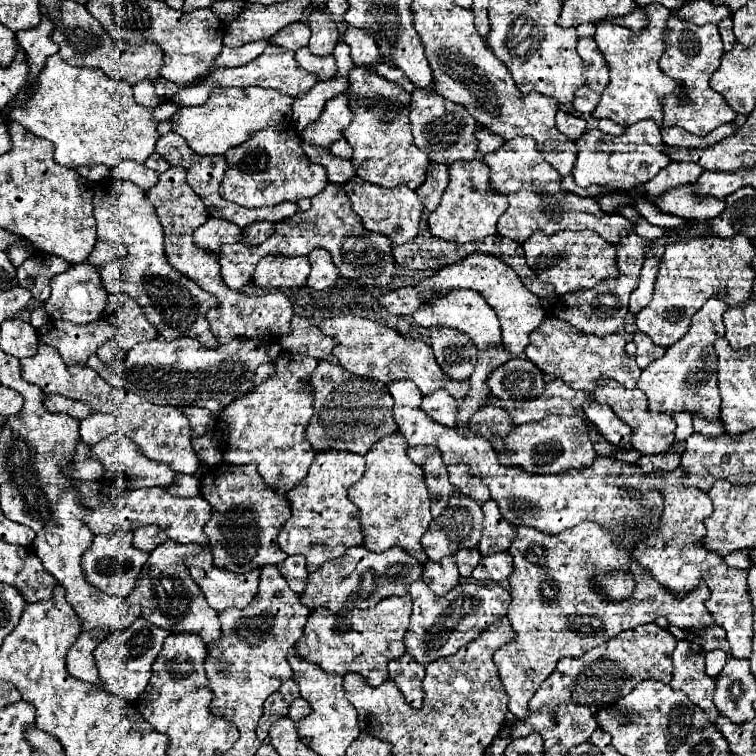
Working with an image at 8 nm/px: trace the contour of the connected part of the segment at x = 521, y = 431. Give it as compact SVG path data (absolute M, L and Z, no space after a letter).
M549 416L543 422L521 424L503 438L505 450L497 454L499 464L519 466L529 474L561 474L571 468L587 468L595 460L597 452L587 438L587 424L577 416Z

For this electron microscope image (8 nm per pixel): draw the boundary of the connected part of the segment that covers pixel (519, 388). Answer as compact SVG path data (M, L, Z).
M515 360L515 386L501 384L501 382L503 382L503 374L495 370L489 376L487 386L491 386L489 390L493 396L501 396L505 400L507 398L509 400L535 398L543 392L543 386L545 386L543 374L539 374L539 368L531 360Z

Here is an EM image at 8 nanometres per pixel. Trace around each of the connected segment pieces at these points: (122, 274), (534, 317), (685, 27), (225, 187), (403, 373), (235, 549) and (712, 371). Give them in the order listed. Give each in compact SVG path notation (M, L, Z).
M101 180L93 196L93 216L97 220L97 240L109 240L129 248L125 258L97 268L105 292L123 292L137 300L147 318L157 326L159 336L165 340L189 336L205 346L217 346L217 340L209 328L207 312L219 302L209 292L201 290L193 280L183 280L181 272L167 262L163 250L163 228L145 190L127 180Z
M481 252L467 256L463 262L457 262L455 266L437 270L435 276L423 280L415 288L397 288L397 290L385 292L379 298L379 306L383 306L389 314L395 314L395 316L411 316L427 298L433 298L437 294L449 294L455 288L475 290L485 298L485 302L495 310L499 318L501 332L503 332L503 346L511 354L523 354L529 342L529 334L539 328L539 324L547 314L545 308L539 306L539 298L531 294L523 286L523 282L519 282L517 274L509 266L505 266L505 262L499 262L499 258L491 258L489 254L481 254Z
M671 16L669 26L675 22L677 22L675 28L665 30L667 52L661 56L659 68L669 78L679 80L681 94L687 96L687 102L683 102L679 94L677 96L671 94L671 96L663 98L663 126L679 126L695 136L707 136L711 130L715 130L721 124L731 122L737 116L727 106L725 98L719 92L711 90L711 86L709 86L709 78L717 70L721 56L723 56L723 42L719 38L717 24L693 26L693 24L687 24L687 22Z
M271 126L259 130L243 142L225 152L227 172L221 182L221 194L225 200L235 204L257 208L257 206L275 206L285 200L297 202L299 198L313 198L329 184L325 168L311 164L299 146L299 134L293 126Z
M337 316L337 318L325 320L319 328L323 334L339 342L333 356L351 374L375 378L375 380L381 380L383 384L391 380L413 380L417 388L423 392L423 396L431 394L437 388L445 388L455 400L463 400L471 390L469 380L455 382L439 368L439 364L435 362L433 350L425 342L401 336L389 326L383 326L367 318L357 318L357 316Z
M221 462L221 464L215 464L207 470L203 470L199 480L201 480L201 496L213 508L211 518L205 524L205 534L207 536L225 536L223 542L217 542L213 546L215 566L219 566L223 570L231 570L231 572L251 572L251 570L263 568L267 564L279 564L279 562L283 562L283 558L287 558L287 554L283 554L283 550L279 550L279 544L275 542L275 538L279 536L279 526L283 526L283 522L291 516L289 502L285 496L279 496L273 486L265 484L261 474L257 472L255 464L233 466L233 464Z
M709 298L705 306L695 314L691 330L671 348L667 348L665 356L651 362L639 376L637 388L645 392L649 410L663 412L663 414L701 414L707 420L717 420L721 416L719 404L719 388L717 388L717 354L715 354L715 340L723 336L723 312L729 306L719 302L719 298Z

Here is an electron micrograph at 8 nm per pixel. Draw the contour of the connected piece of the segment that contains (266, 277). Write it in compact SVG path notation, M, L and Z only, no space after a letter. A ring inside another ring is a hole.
M265 256L251 274L251 284L271 290L291 289L305 286L311 271L307 258Z

